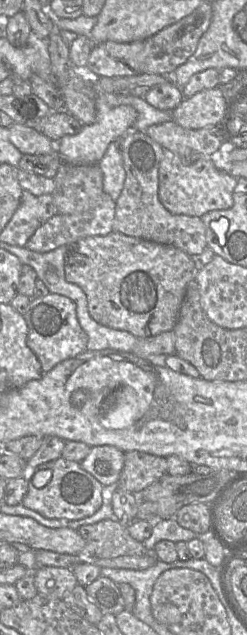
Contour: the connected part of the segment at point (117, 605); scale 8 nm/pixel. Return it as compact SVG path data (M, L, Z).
M100 575L87 585L85 590L89 599L101 609L103 614L116 616L126 609L118 584L110 578Z

